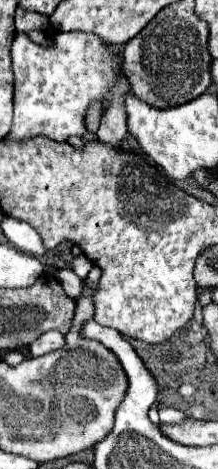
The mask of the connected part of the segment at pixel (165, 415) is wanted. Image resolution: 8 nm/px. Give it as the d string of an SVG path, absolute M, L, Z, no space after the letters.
M160 408L160 424L170 424L170 422L180 422L182 418L188 418L188 414L176 410L176 408Z

